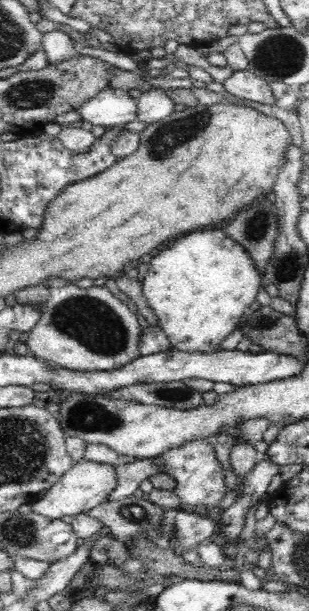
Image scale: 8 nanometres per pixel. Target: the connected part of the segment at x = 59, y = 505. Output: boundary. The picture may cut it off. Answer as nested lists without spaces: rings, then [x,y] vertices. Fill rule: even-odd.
[[[86,460],[75,461],[75,464],[59,478],[41,499],[32,504],[32,511],[51,519],[61,519],[63,516],[75,516],[81,512],[89,512],[108,500],[109,494],[115,488],[116,476],[114,466],[97,464]]]

